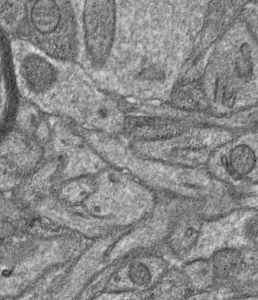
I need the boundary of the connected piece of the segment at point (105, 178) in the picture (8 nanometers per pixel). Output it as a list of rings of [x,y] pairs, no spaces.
[[[109,166],[94,177],[95,189],[82,202],[93,216],[102,219],[111,228],[127,227],[140,222],[153,210],[157,194],[129,174]]]

